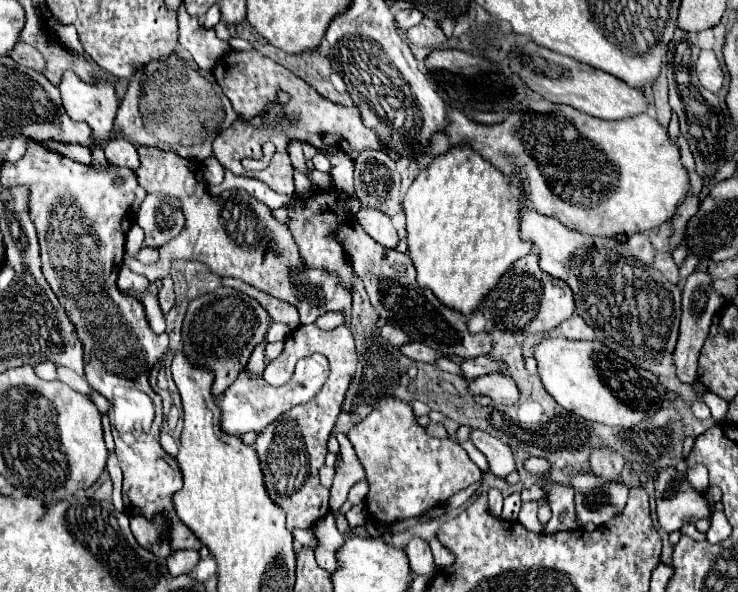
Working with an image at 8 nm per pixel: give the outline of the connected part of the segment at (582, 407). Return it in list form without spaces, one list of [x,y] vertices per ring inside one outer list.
[[[547,334],[533,346],[533,358],[537,360],[539,378],[549,396],[559,406],[577,412],[577,416],[585,420],[629,428],[651,418],[665,398],[665,386],[655,374],[623,360],[599,340],[573,342],[557,334]]]

